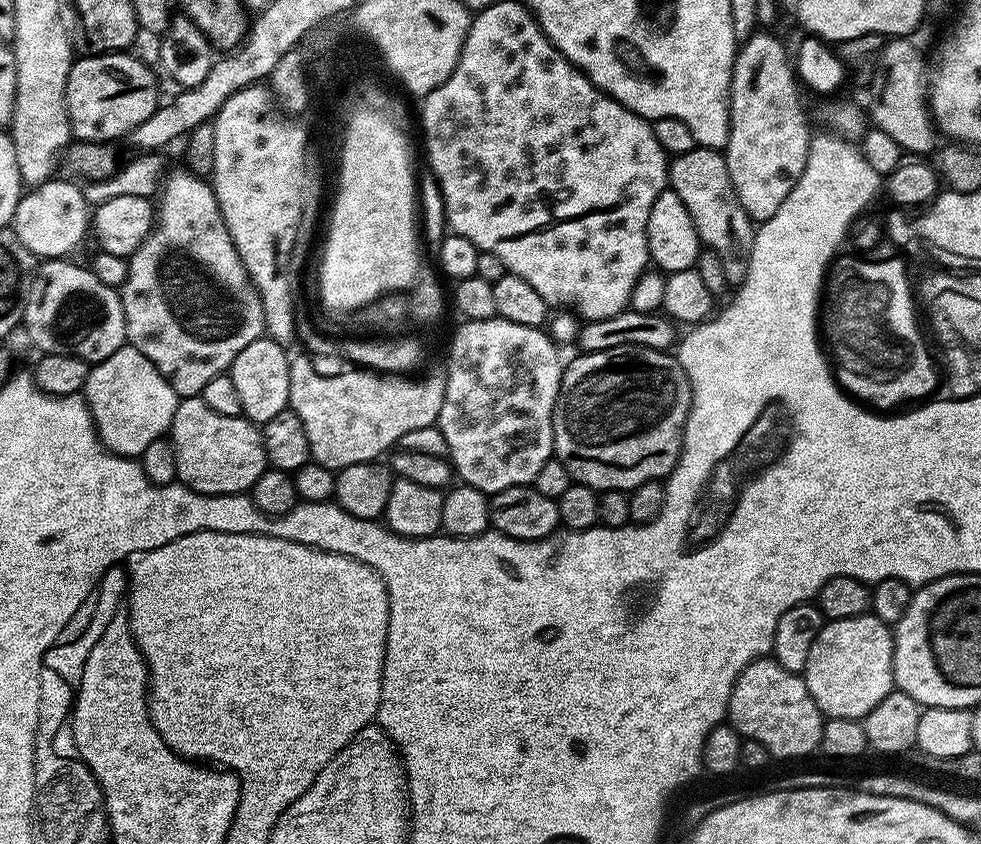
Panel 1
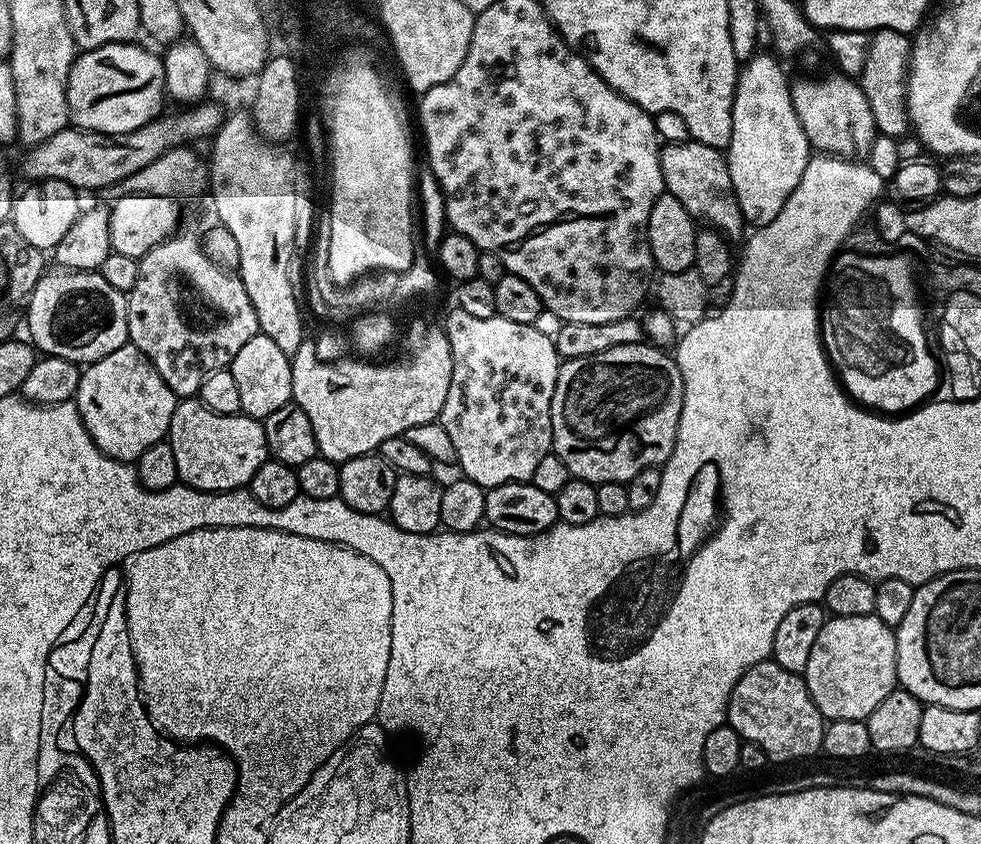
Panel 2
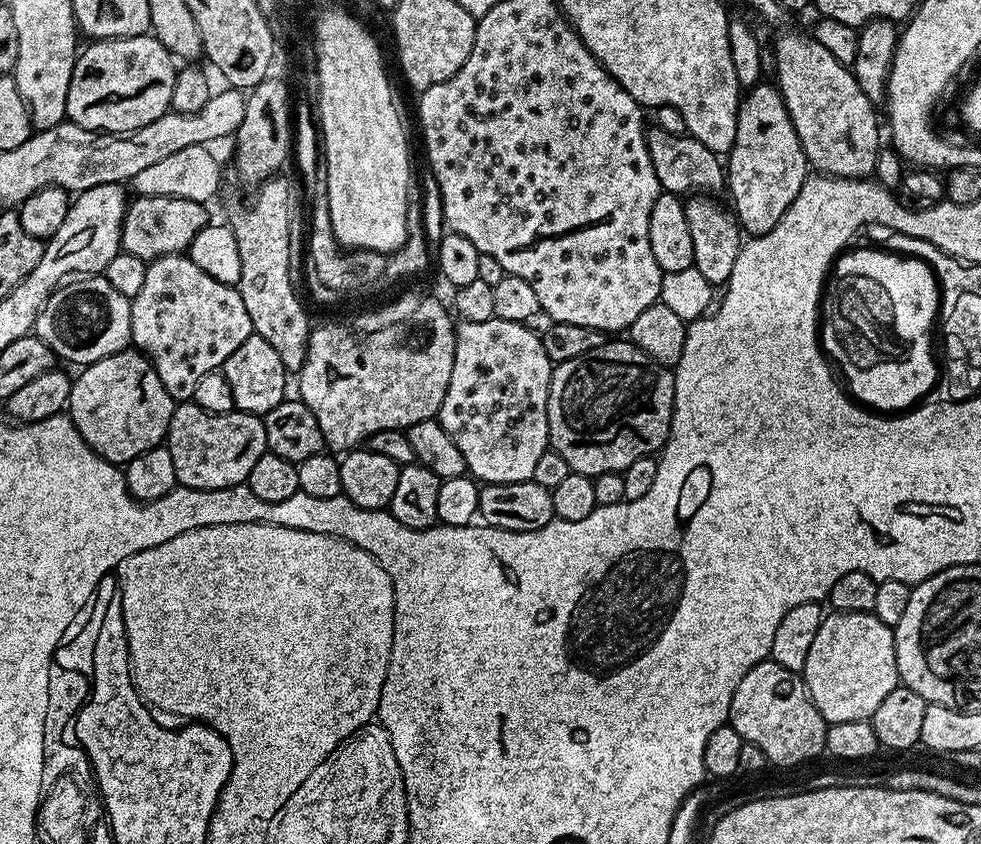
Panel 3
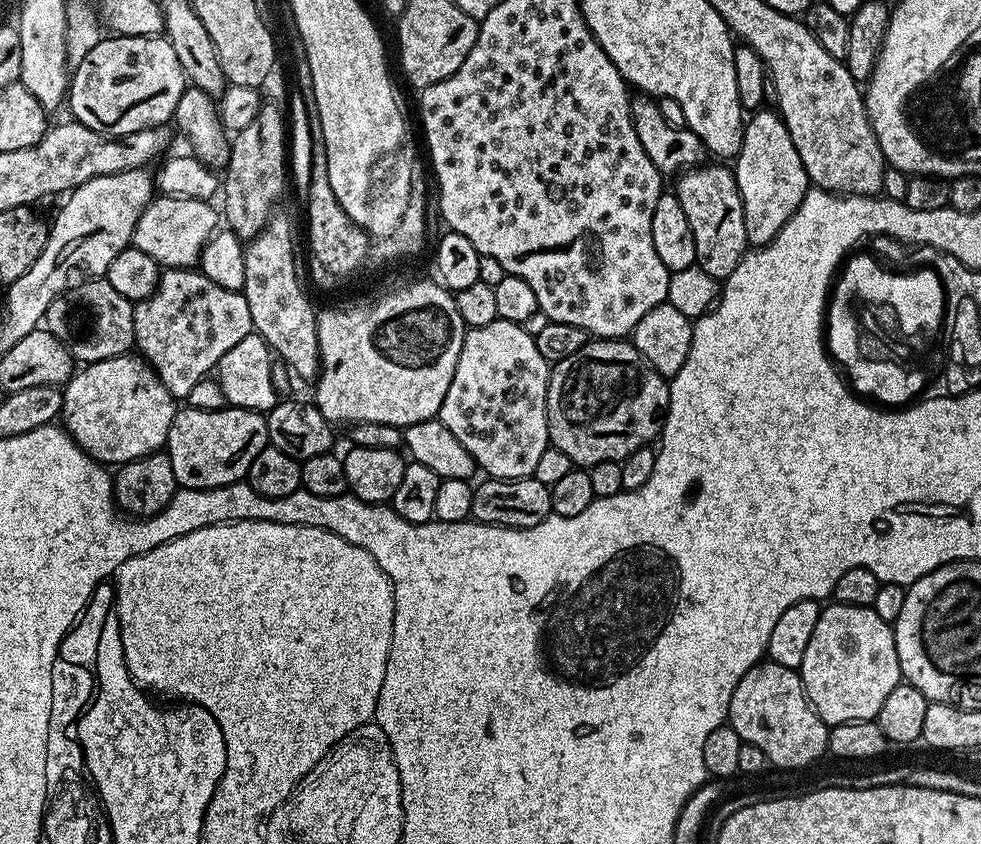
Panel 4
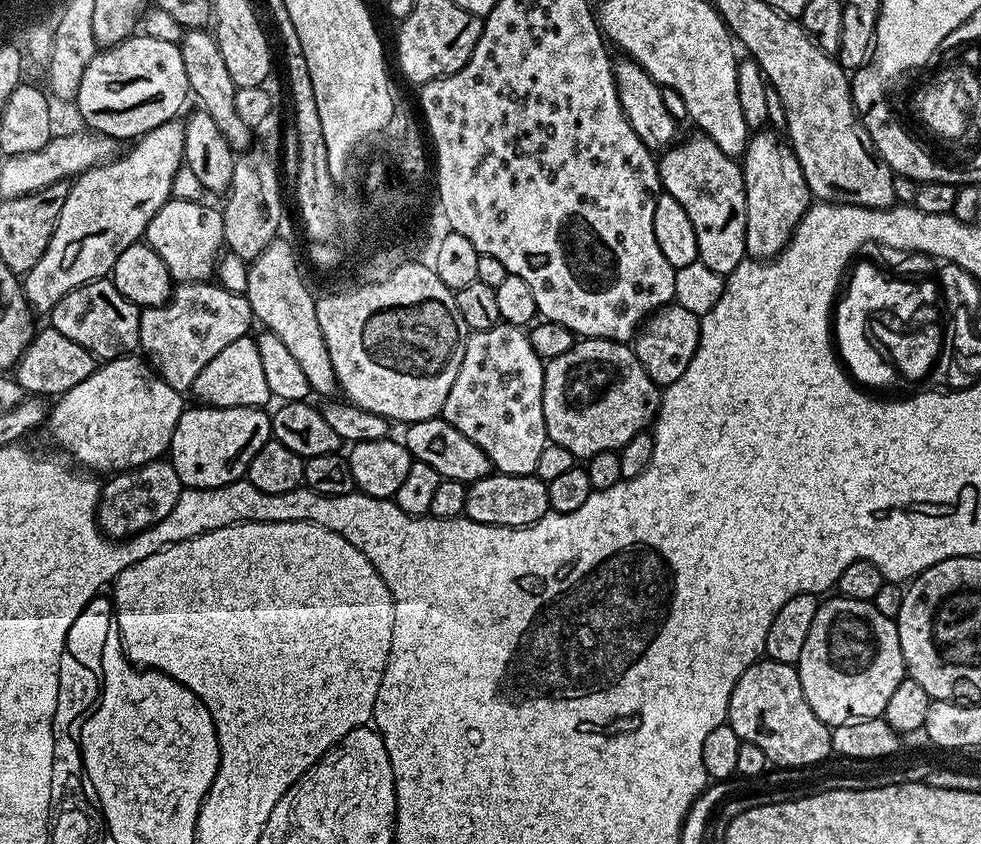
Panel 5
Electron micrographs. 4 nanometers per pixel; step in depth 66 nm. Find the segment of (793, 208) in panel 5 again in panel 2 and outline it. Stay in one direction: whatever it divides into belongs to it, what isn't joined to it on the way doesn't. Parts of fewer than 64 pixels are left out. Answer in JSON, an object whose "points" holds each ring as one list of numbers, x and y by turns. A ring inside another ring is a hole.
{"points":[[757,54,742,64,736,77,736,93,732,103,732,141,726,149,726,159,738,206,753,229,766,226,778,218,782,206,786,206,786,198,790,198,798,182,802,182,802,174,810,159,806,130,802,130,802,122,798,122,798,114,794,114,792,84,783,66,775,55]]}

